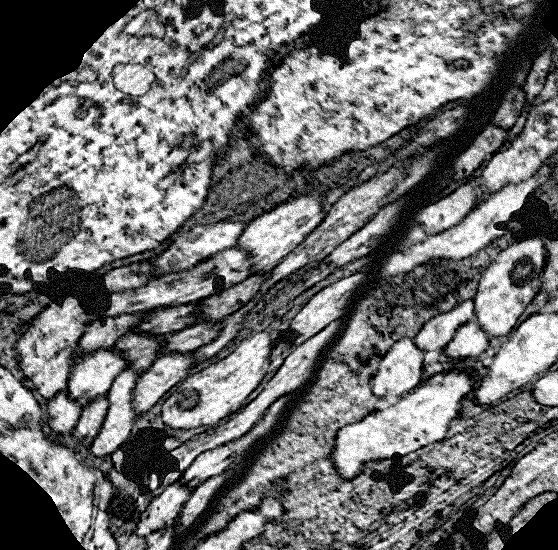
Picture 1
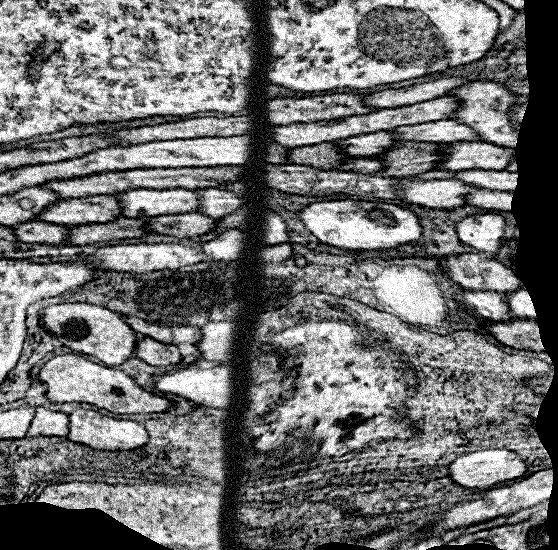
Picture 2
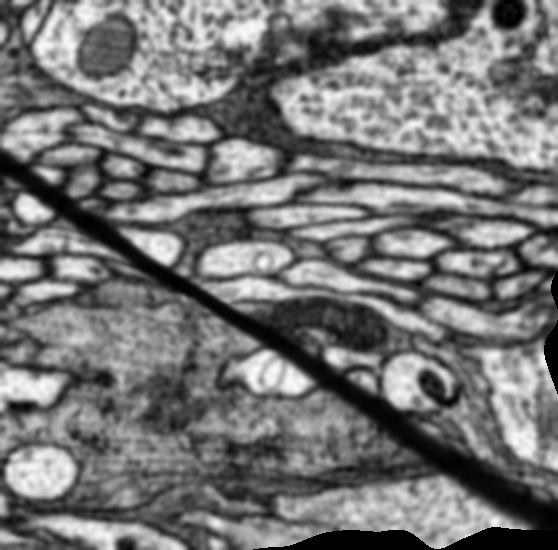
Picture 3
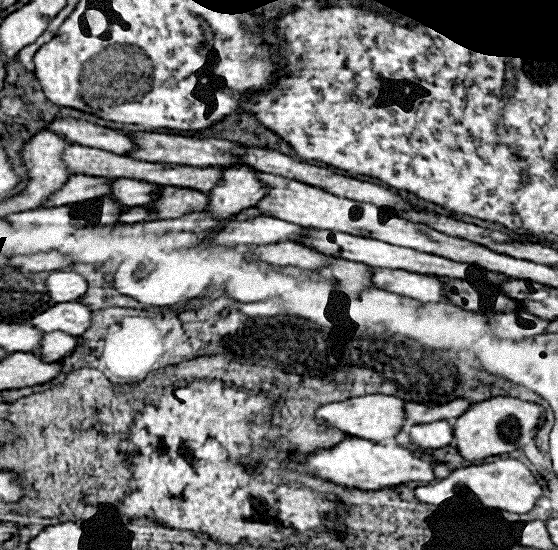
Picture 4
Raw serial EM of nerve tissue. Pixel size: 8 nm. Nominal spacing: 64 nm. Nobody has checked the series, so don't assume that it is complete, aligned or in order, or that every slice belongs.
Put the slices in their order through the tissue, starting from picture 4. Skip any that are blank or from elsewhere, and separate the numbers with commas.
4, 2, 3, 1

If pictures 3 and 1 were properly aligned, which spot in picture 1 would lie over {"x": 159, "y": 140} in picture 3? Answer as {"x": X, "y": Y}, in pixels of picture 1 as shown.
{"x": 169, "y": 279}

